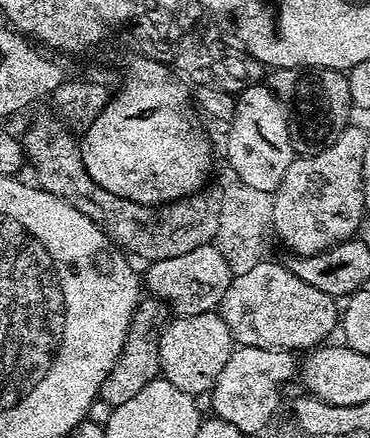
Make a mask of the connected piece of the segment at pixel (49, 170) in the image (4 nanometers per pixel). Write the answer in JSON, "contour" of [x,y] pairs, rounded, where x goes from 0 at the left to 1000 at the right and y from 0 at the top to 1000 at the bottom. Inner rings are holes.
{"contour":[[[105,256],[89,265],[92,276],[73,295],[68,308],[59,308],[62,347],[73,358],[76,372],[97,400],[95,416],[105,429],[151,445],[157,454],[170,454],[189,473],[203,473],[205,482],[222,484],[222,468],[243,468],[254,459],[254,441],[265,441],[265,418],[238,400],[224,372],[224,349],[219,329],[208,311],[192,299],[189,290],[149,260]]]}

